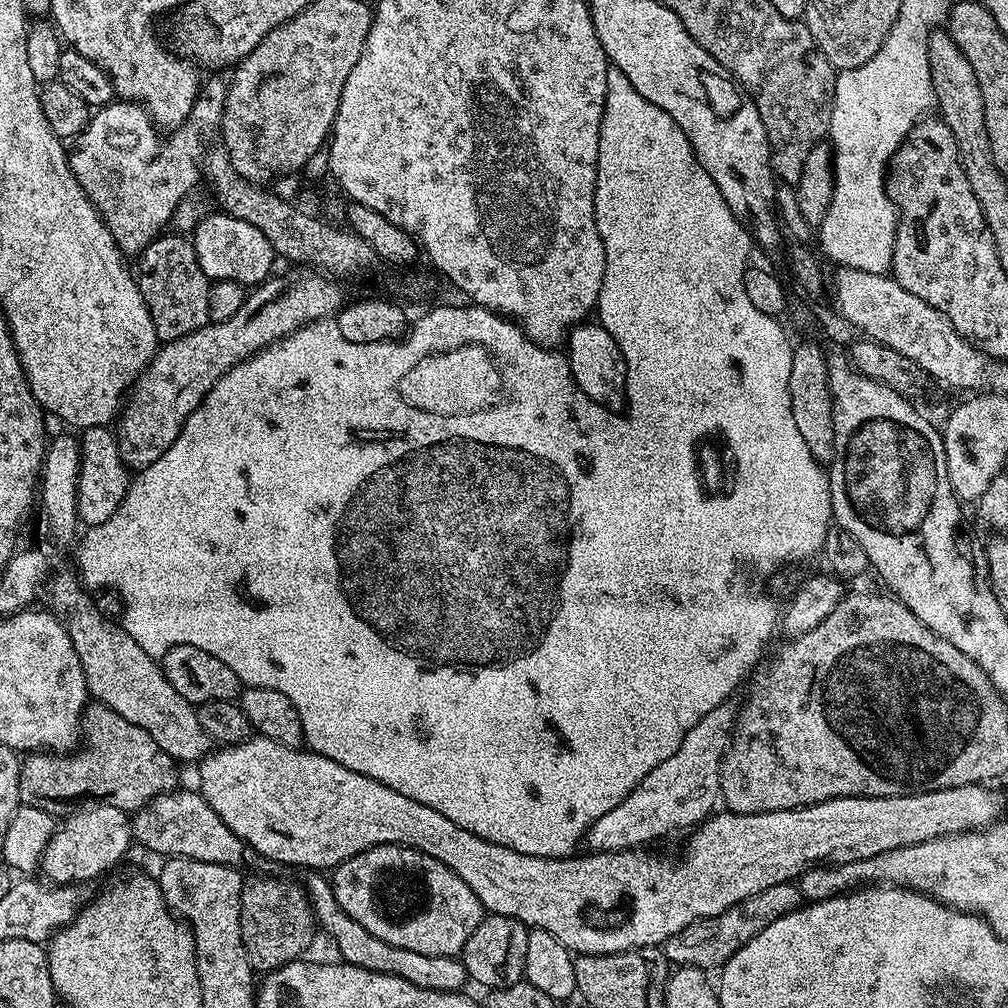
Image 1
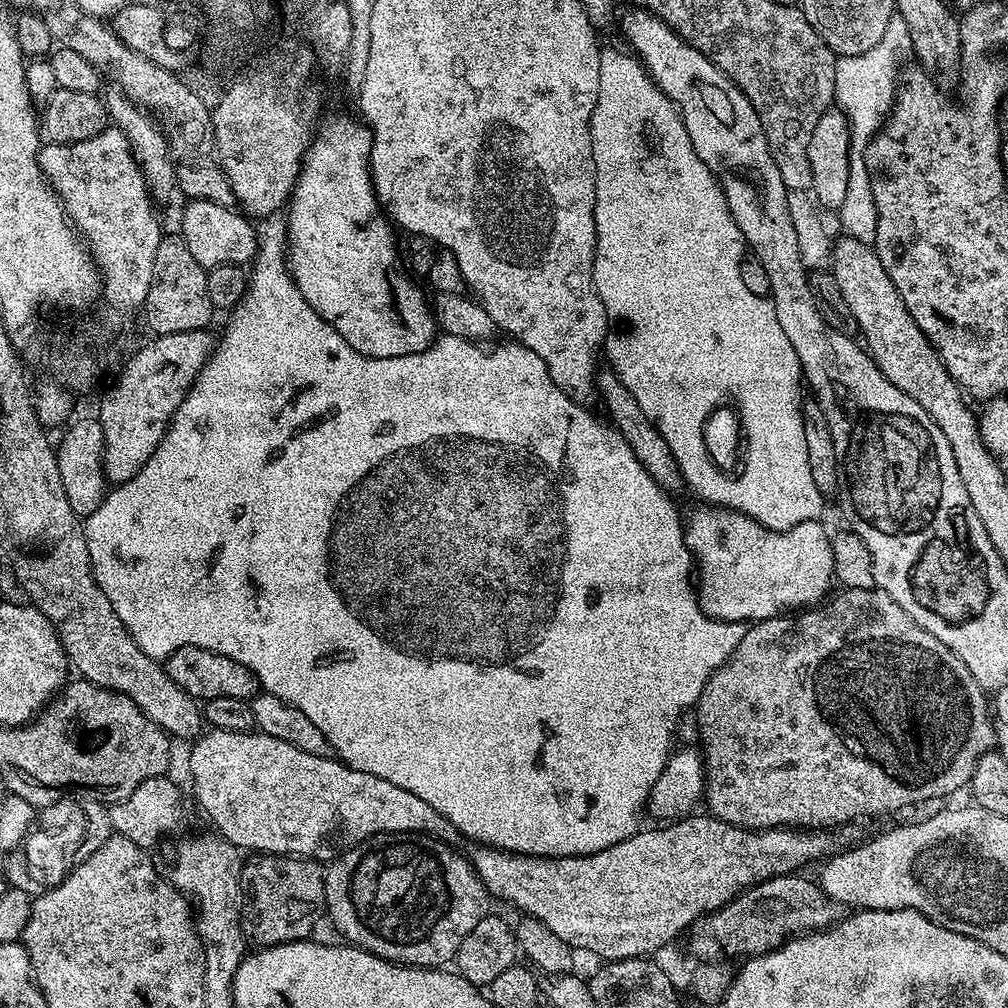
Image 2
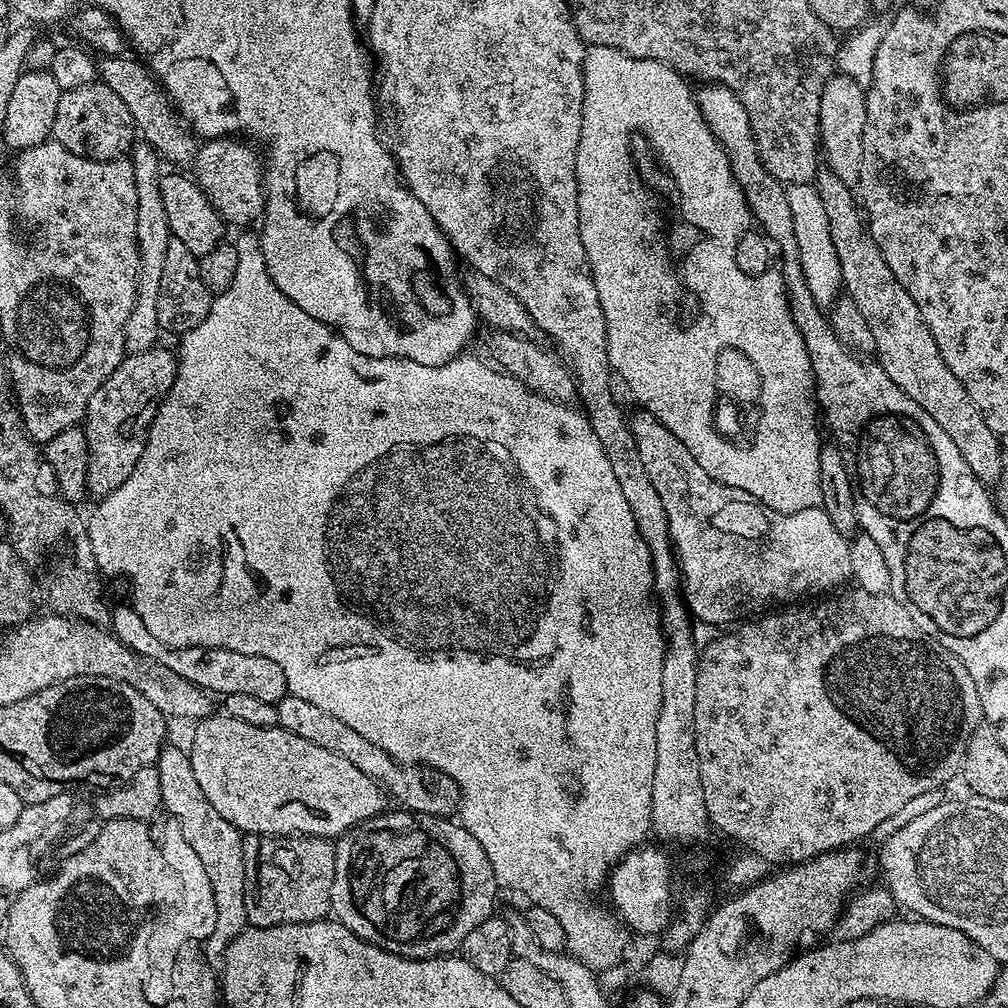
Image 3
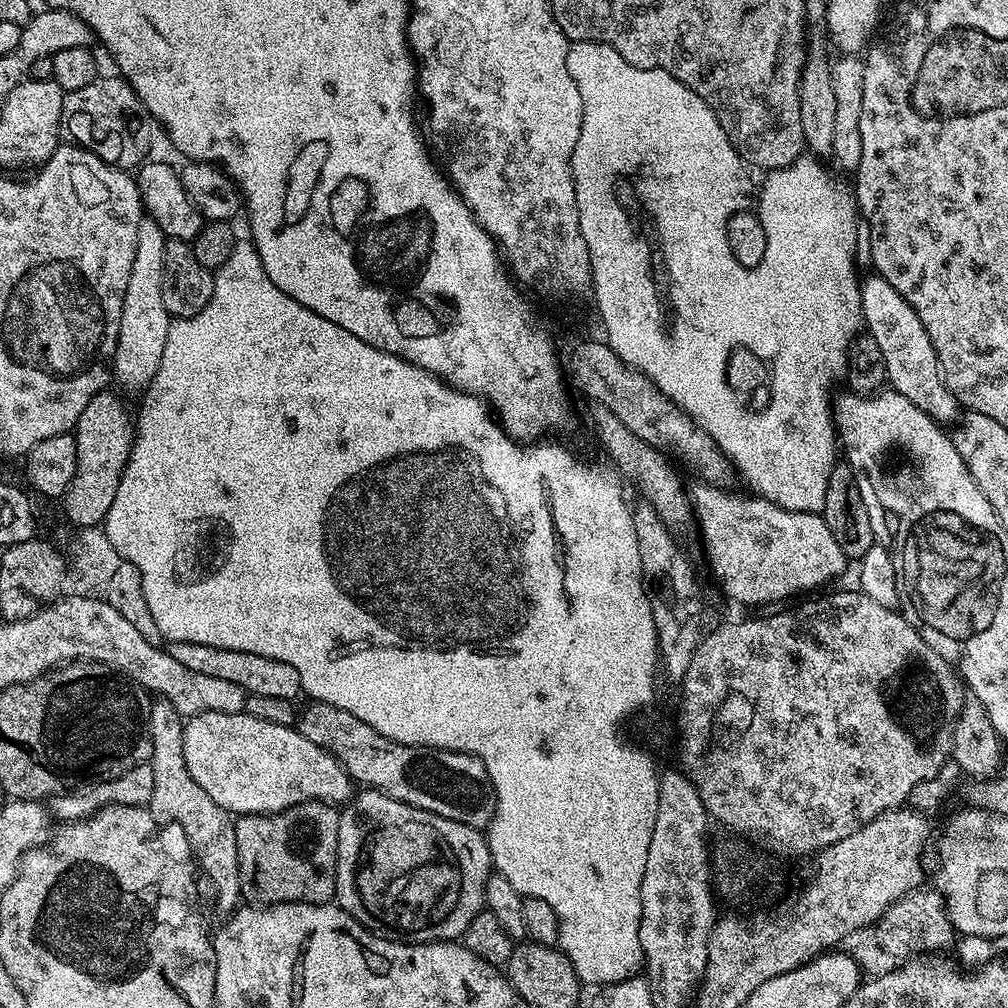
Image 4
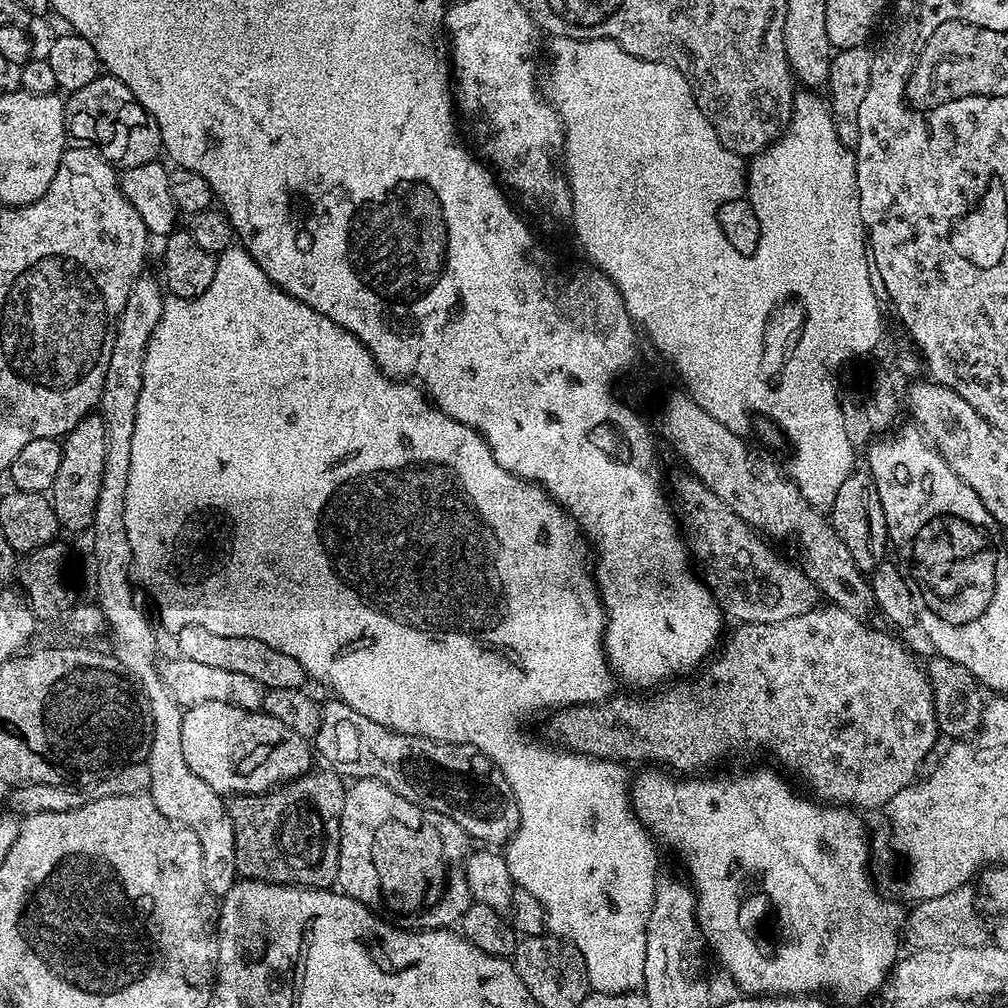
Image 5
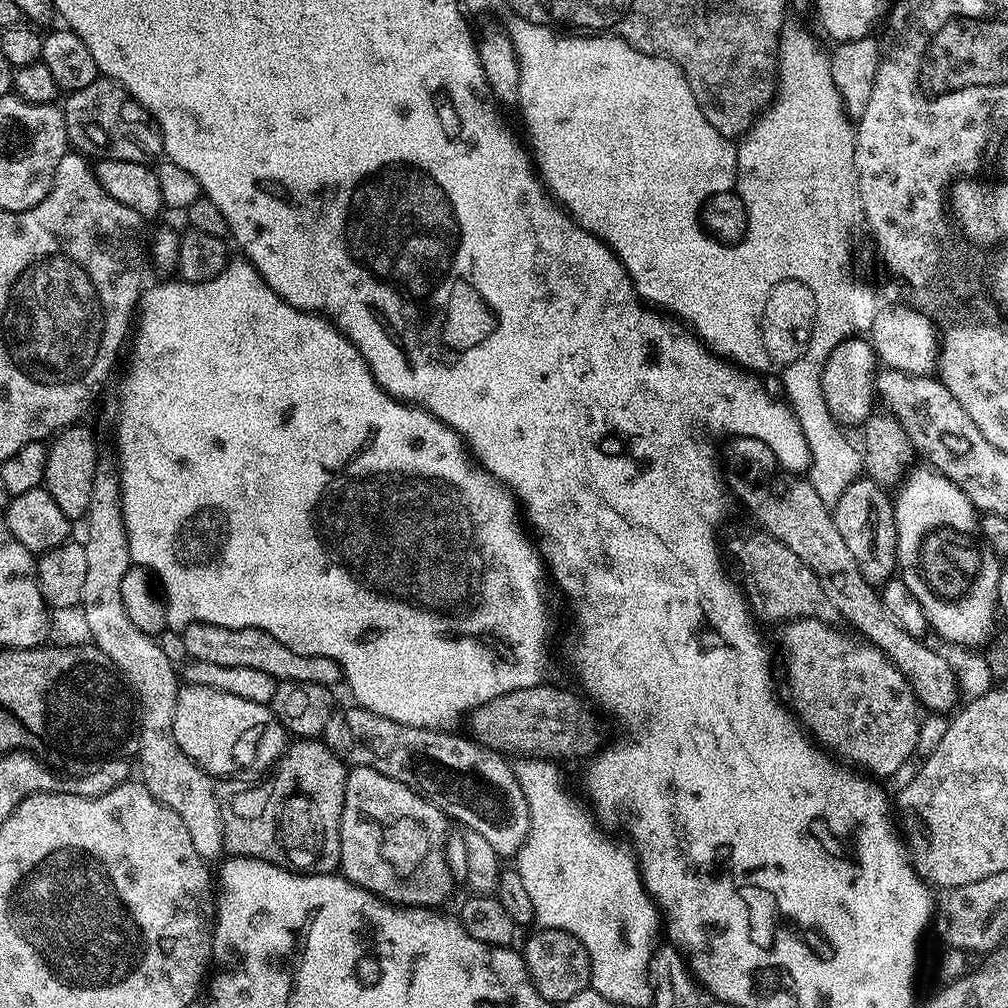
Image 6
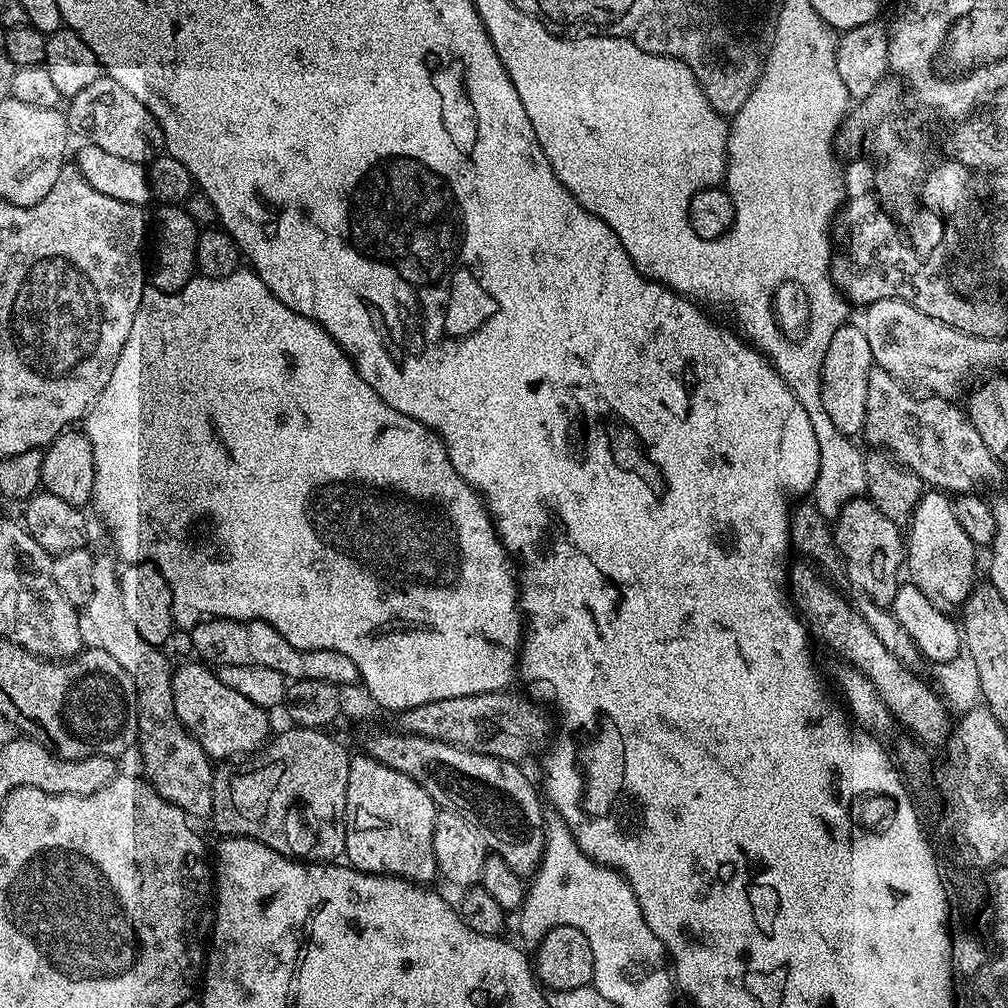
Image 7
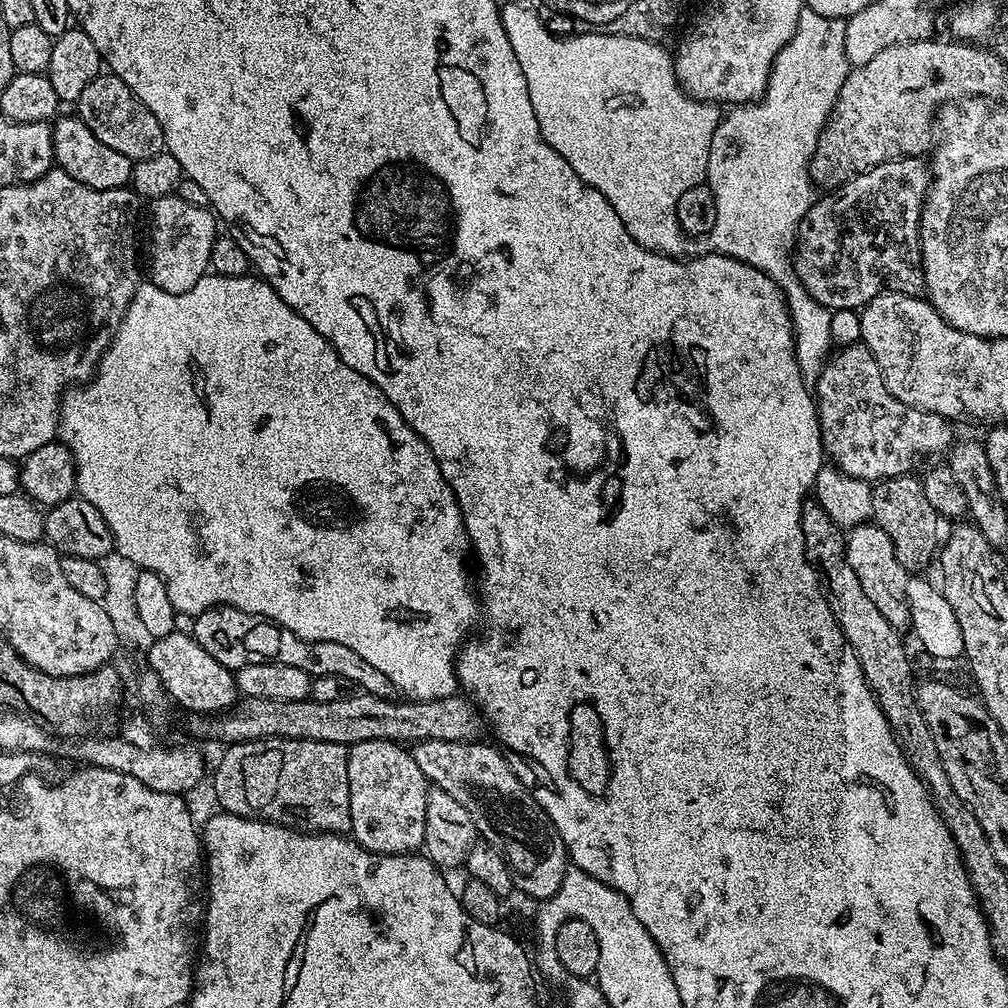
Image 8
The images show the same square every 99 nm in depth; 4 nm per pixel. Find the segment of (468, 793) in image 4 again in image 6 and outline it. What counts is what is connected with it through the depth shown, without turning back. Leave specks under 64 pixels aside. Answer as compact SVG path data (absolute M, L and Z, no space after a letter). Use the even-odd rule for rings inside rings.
M337 707L332 711L322 737L323 743L345 766L378 770L378 774L386 774L386 778L402 782L407 788L438 806L438 810L442 810L449 821L456 823L457 820L460 823L457 825L463 826L467 831L482 834L482 838L486 838L486 842L490 842L490 846L494 846L494 850L502 858L515 857L528 837L528 803L522 794L522 786L518 786L513 765L508 765L504 761L507 759L499 751L485 748L475 739L455 736L457 733L452 730L406 726L365 708L351 707Z

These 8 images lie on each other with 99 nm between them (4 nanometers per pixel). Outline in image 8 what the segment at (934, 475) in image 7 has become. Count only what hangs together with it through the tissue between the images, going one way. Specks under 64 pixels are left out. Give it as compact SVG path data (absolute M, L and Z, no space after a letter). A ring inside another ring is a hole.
M846 344L836 351L825 359L824 368L814 381L814 399L824 454L835 467L859 480L877 482L909 475L923 456L936 456L939 452L947 453L951 449L954 443L953 425L936 412L907 408L898 402L898 398L886 390L886 382L882 382L882 370L878 370L878 362L874 362L874 354L870 354L865 344Z

